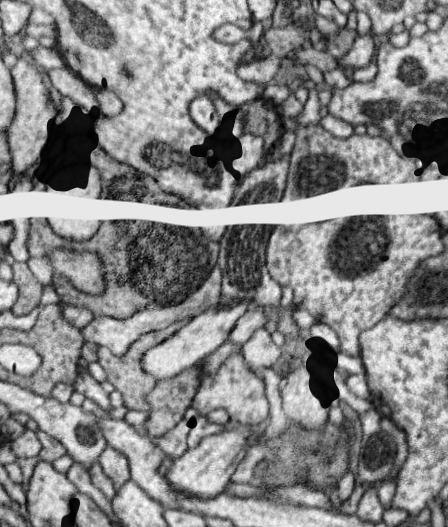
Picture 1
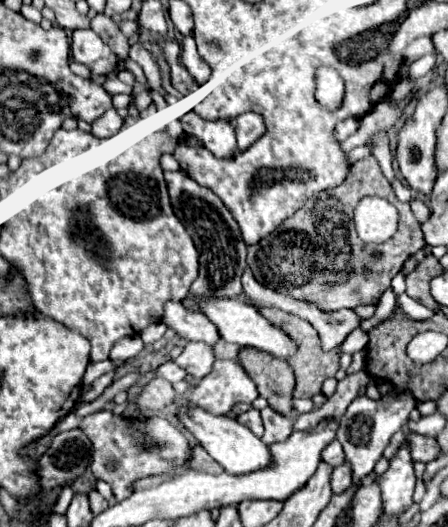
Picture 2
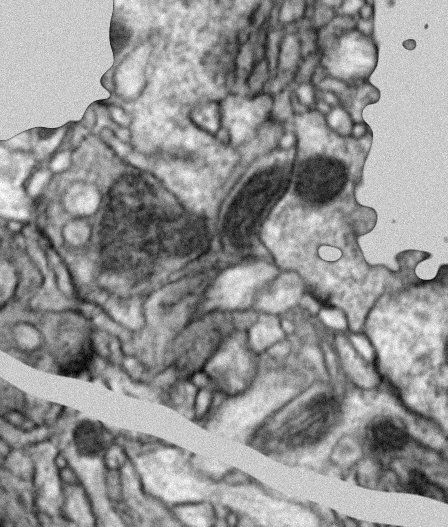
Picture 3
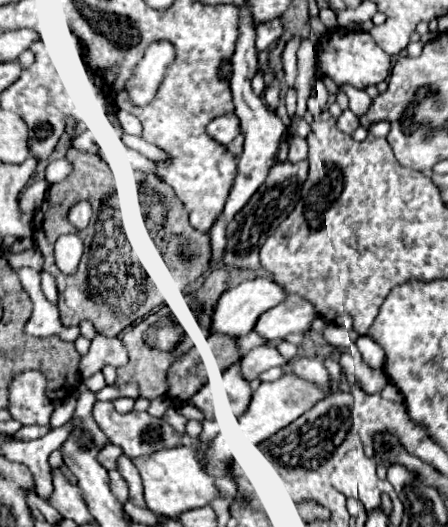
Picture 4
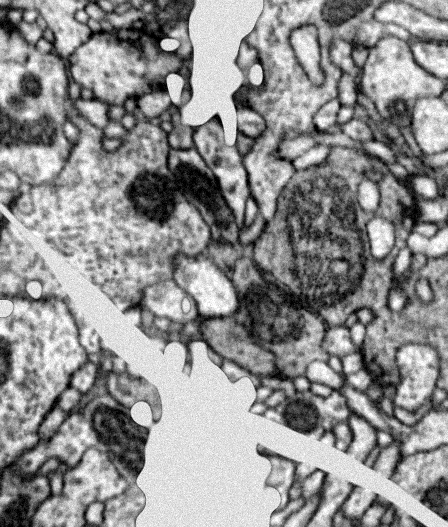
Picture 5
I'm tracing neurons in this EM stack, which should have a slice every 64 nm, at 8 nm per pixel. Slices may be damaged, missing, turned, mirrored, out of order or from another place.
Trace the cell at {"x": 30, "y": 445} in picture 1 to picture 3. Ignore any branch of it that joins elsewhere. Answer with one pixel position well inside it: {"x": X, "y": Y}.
{"x": 19, "y": 463}

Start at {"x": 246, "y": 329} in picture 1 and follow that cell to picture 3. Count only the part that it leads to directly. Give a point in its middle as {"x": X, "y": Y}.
{"x": 284, "y": 293}

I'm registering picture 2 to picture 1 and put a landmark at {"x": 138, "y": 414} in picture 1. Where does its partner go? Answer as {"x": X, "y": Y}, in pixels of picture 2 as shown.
{"x": 310, "y": 403}

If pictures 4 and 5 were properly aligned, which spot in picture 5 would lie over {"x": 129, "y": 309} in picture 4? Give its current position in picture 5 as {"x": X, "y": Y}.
{"x": 315, "y": 292}

